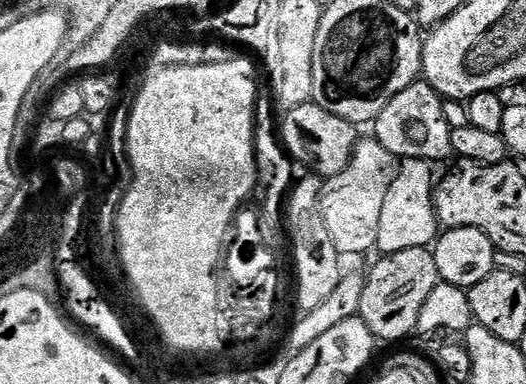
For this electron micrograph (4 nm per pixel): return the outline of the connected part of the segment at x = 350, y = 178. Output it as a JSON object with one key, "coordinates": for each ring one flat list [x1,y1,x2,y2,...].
{"coordinates":[[376,137,362,138,347,169,338,175,328,176,320,184,321,216,331,233,331,241,335,241,338,255,365,255,376,248,383,201,387,201,387,189,391,189,391,181,395,181,398,166,397,156,383,149]]}

